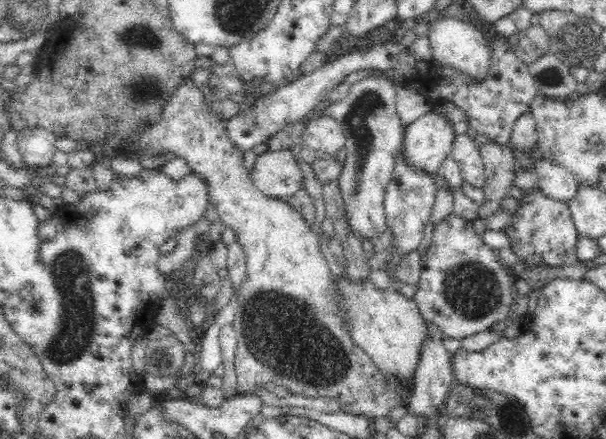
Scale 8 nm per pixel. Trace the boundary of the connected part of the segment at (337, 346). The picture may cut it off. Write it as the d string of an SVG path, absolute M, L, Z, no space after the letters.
M188 76L184 81L178 82L172 97L162 105L159 118L146 122L129 140L122 140L116 132L106 136L101 142L57 138L55 148L67 154L73 151L90 151L92 155L103 155L110 161L120 155L128 159L141 158L144 155L167 155L172 160L184 160L188 163L188 170L204 180L207 202L216 210L221 225L234 230L235 242L245 253L247 263L247 275L238 293L238 308L232 324L237 332L234 365L239 395L250 394L255 389L263 388L264 383L275 381L285 393L304 397L334 396L342 402L344 412L364 413L372 421L389 415L396 407L404 406L395 387L388 385L373 359L351 340L345 330L340 320L339 301L334 295L332 273L318 250L316 230L306 223L302 214L289 202L268 197L256 188L243 165L242 150L228 136L226 121L218 119L212 113L205 96L193 77Z

